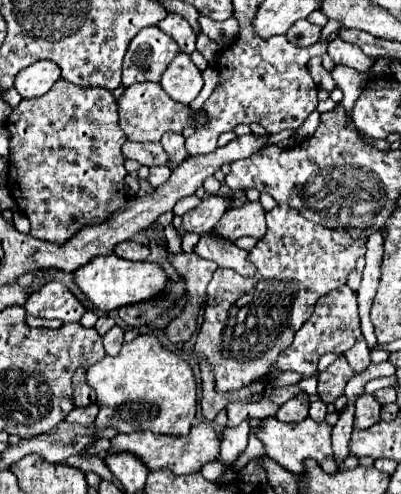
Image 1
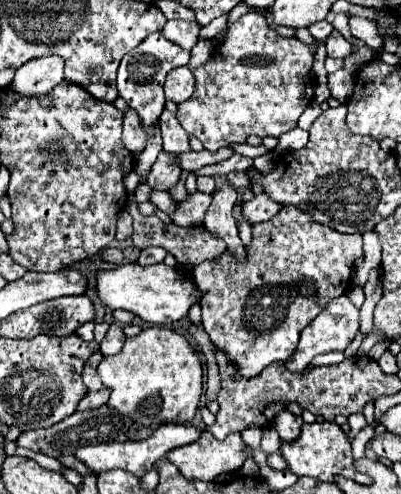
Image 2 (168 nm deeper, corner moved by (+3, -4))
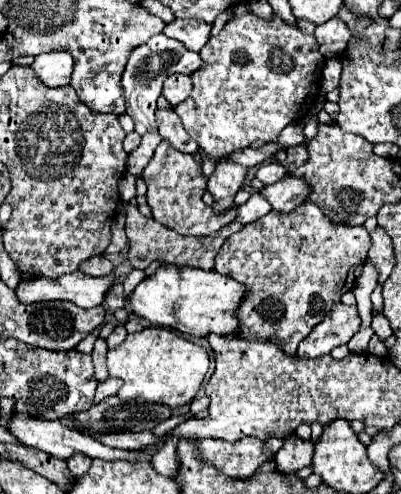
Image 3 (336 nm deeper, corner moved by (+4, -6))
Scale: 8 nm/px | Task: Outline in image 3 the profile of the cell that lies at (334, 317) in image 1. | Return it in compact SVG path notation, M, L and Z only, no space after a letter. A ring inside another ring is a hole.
M342 302L334 304L332 312L300 342L298 358L318 358L330 354L332 348L348 344L348 340L358 332L360 316L356 306L346 306Z

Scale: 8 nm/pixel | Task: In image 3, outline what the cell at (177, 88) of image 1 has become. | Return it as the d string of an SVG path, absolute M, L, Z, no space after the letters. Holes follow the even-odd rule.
M172 74L168 76L168 80L164 80L164 92L162 96L172 104L180 104L184 102L192 92L192 80L190 76L184 76L184 74Z

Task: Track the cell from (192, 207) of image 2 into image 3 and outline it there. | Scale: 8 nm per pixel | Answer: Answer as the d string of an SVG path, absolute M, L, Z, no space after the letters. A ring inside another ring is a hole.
M160 142L150 164L144 168L142 178L148 186L148 206L152 208L154 220L180 232L180 234L212 234L236 218L236 210L230 208L224 216L216 216L210 206L202 202L202 190L206 188L206 178L190 154L176 152L168 142Z

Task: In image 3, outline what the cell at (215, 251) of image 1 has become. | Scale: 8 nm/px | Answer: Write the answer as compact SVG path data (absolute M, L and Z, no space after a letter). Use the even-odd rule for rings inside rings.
M222 158L214 170L214 174L208 180L208 190L214 196L212 210L216 214L222 214L234 206L234 196L240 190L242 182L246 178L246 168L232 164L230 160Z

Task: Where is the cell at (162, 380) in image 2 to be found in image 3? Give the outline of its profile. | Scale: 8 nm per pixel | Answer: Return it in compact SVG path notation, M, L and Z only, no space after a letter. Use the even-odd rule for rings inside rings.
M148 326L142 332L128 334L118 348L108 350L106 364L108 364L108 374L124 382L122 388L118 390L120 400L124 402L144 400L174 410L194 400L208 372L210 360L208 360L208 352L202 346L192 344L190 340L176 334L174 330Z

